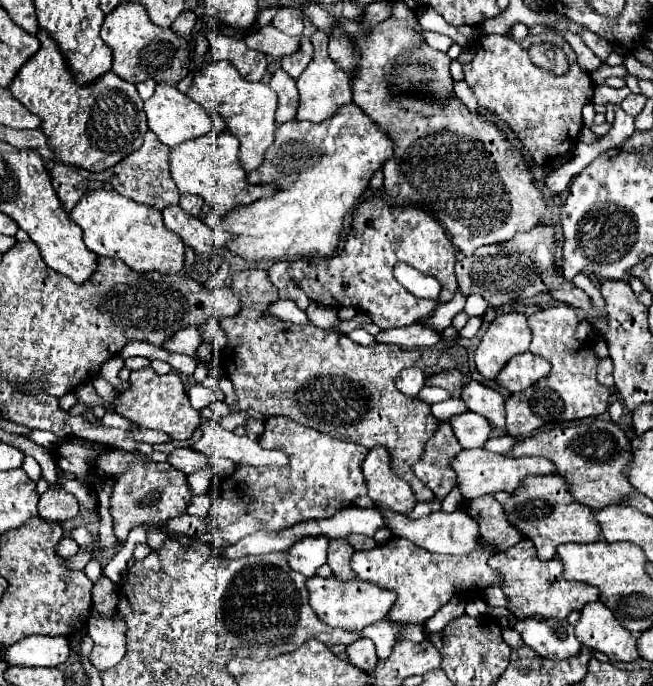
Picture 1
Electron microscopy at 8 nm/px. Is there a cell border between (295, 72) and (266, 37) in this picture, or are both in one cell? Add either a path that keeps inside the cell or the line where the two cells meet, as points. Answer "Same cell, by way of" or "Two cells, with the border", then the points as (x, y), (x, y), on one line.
Two cells, with the border (277, 61), (283, 59), (283, 56), (297, 52), (300, 48), (300, 41), (303, 38)

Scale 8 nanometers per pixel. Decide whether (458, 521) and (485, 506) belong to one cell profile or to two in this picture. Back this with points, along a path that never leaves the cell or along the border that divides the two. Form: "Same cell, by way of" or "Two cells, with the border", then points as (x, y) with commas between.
Two cells, with the border (460, 509), (463, 512), (468, 512), (477, 521), (481, 533), (481, 540), (484, 541), (485, 544), (498, 546), (501, 550)

